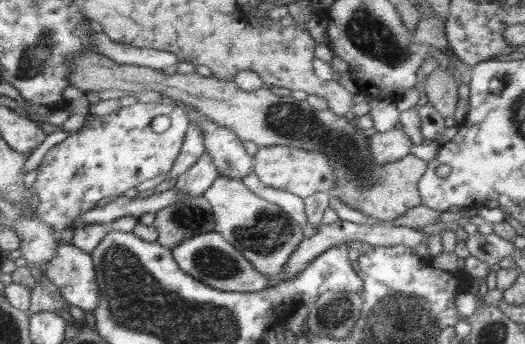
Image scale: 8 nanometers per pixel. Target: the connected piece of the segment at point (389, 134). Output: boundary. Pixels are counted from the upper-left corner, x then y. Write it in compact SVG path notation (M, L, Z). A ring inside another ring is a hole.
M393 128L385 133L376 132L369 138L370 154L377 166L400 161L410 153L412 145L402 128Z

